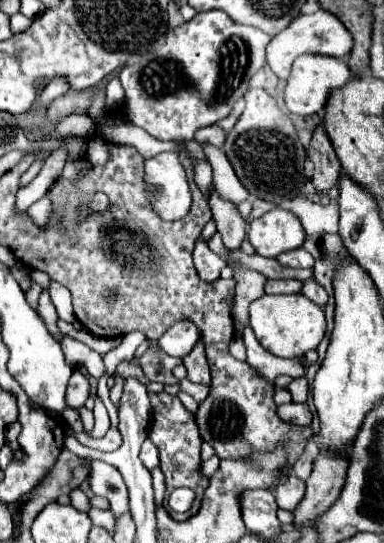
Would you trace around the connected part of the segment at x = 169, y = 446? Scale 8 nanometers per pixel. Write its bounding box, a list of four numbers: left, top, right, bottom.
[149,391,209,521]

